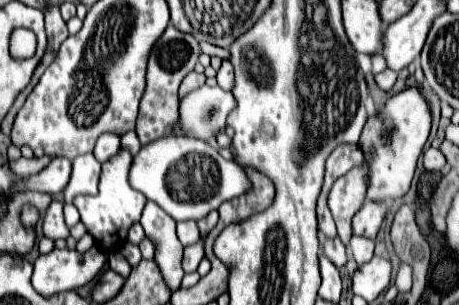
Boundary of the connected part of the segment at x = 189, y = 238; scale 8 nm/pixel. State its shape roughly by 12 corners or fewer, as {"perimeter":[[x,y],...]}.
{"perimeter":[[179,222],[177,236],[183,246],[199,240],[197,222]]}

